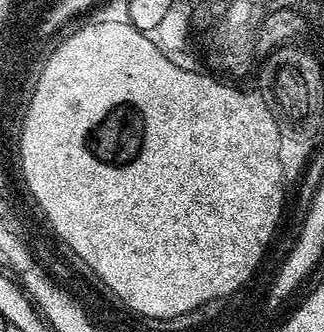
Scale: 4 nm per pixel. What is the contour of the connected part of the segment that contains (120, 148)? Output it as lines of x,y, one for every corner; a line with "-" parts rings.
107,19
104,23
87,23
80,31
78,29
72,30
67,47
63,47
61,54
55,55
55,60
49,65
49,71
45,79
39,82
39,95
33,97
31,119
23,134
23,148
27,152
23,160
23,172
32,180
32,188
39,194
39,200
47,207
48,215
54,217
55,228
63,232
63,236
67,238
68,242
71,242
71,247
76,247
79,251
81,261
85,261
87,268
97,273
103,272
103,279
109,280
111,287
114,287
119,295
127,299
127,303
143,312
185,311
190,309
195,303
204,303
211,295
222,295
225,289
238,285
247,275
247,271
252,271
255,267
255,259
263,251
265,237
271,235
273,217
275,215
285,215
279,209
278,190
285,182
282,179
283,169
281,161
278,160
280,139
275,111
264,101
262,94
255,92
254,95
251,91
238,91
237,88
230,87
227,83
218,83
217,80
210,79
205,74
200,72
185,72
185,70
177,68
177,66
173,65
172,61
169,61
168,57
162,55
153,41
143,37
141,31
132,26
130,22
123,21
123,23
118,23
115,19

